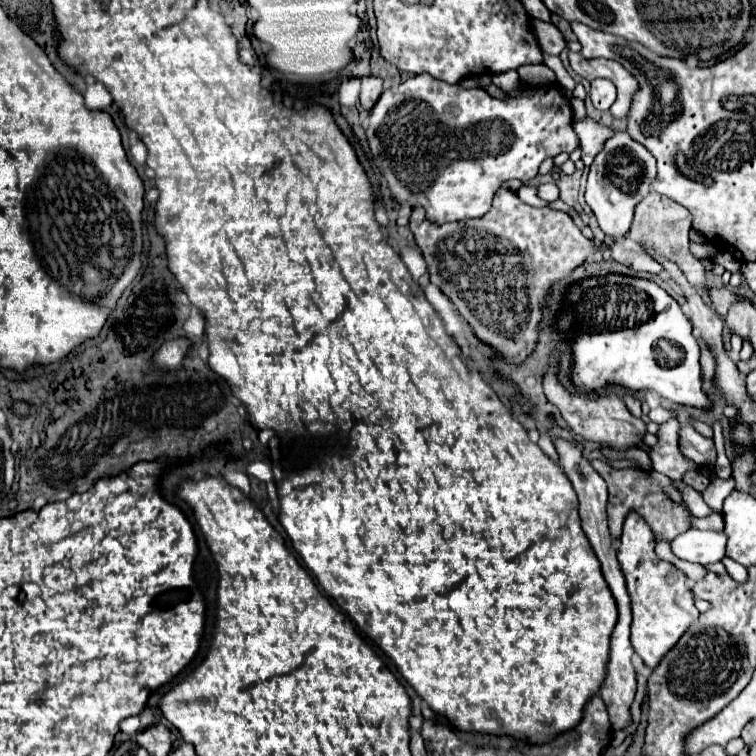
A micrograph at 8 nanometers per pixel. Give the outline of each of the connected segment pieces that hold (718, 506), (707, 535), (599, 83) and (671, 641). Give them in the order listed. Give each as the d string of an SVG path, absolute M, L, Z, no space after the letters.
M732 476L723 480L716 478L701 493L704 501L716 512L722 513L723 500L735 489L735 483Z
M688 529L672 541L672 553L678 559L700 565L722 561L726 555L726 533Z
M598 78L590 82L590 87L589 95L594 107L600 109L600 111L606 111L612 105L612 101L615 100L615 86L607 79Z
M630 511L624 521L624 531L618 547L618 561L622 565L628 593L632 599L632 647L642 657L648 667L656 667L660 659L670 651L690 623L698 619L698 609L694 607L694 595L686 587L686 575L678 571L672 563L658 559L654 553L654 533L646 525L646 521Z

